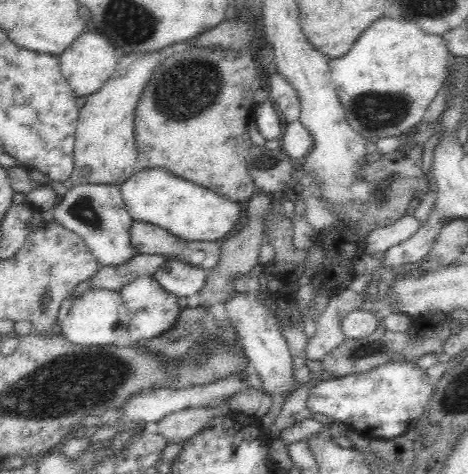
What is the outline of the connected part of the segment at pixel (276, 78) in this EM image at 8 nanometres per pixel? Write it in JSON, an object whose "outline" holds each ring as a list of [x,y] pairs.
{"outline":[[[279,72],[269,76],[268,98],[275,104],[281,118],[288,123],[300,116],[300,102],[295,89],[283,78]]]}

